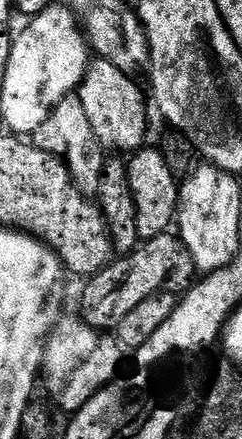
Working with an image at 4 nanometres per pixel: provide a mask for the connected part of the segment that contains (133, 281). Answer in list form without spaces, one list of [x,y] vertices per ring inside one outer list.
[[[164,232],[151,241],[142,241],[133,253],[115,260],[85,282],[80,317],[92,329],[114,331],[124,315],[130,314],[139,303],[144,303],[144,299],[160,291],[177,294],[189,289],[195,281],[194,260],[186,250],[186,244],[177,236]]]

